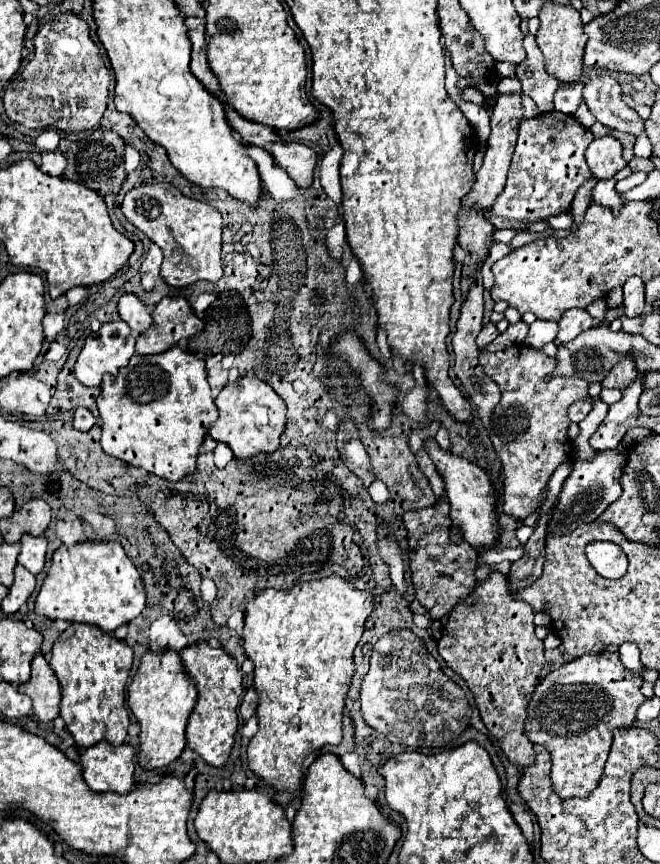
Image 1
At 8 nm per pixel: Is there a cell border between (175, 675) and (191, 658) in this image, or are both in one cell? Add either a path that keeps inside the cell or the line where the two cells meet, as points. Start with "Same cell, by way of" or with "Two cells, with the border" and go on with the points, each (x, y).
Two cells, with the border (179, 653), (182, 664), (184, 664), (186, 672), (194, 680), (198, 691), (197, 704), (192, 714), (190, 714), (186, 728), (187, 746)

